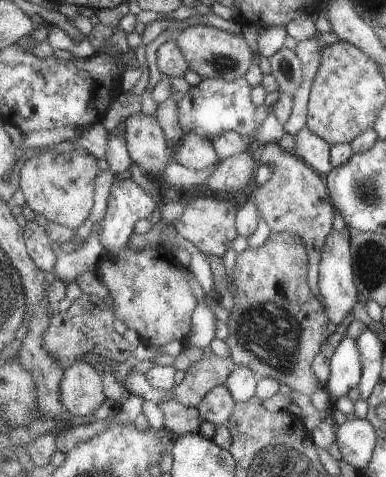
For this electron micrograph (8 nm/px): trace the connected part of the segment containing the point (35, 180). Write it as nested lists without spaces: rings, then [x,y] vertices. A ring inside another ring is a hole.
[[[52,147],[53,150],[41,151],[27,160],[21,172],[20,188],[24,193],[25,204],[35,213],[76,230],[90,219],[95,208],[95,178],[101,172],[99,160],[82,147]]]

